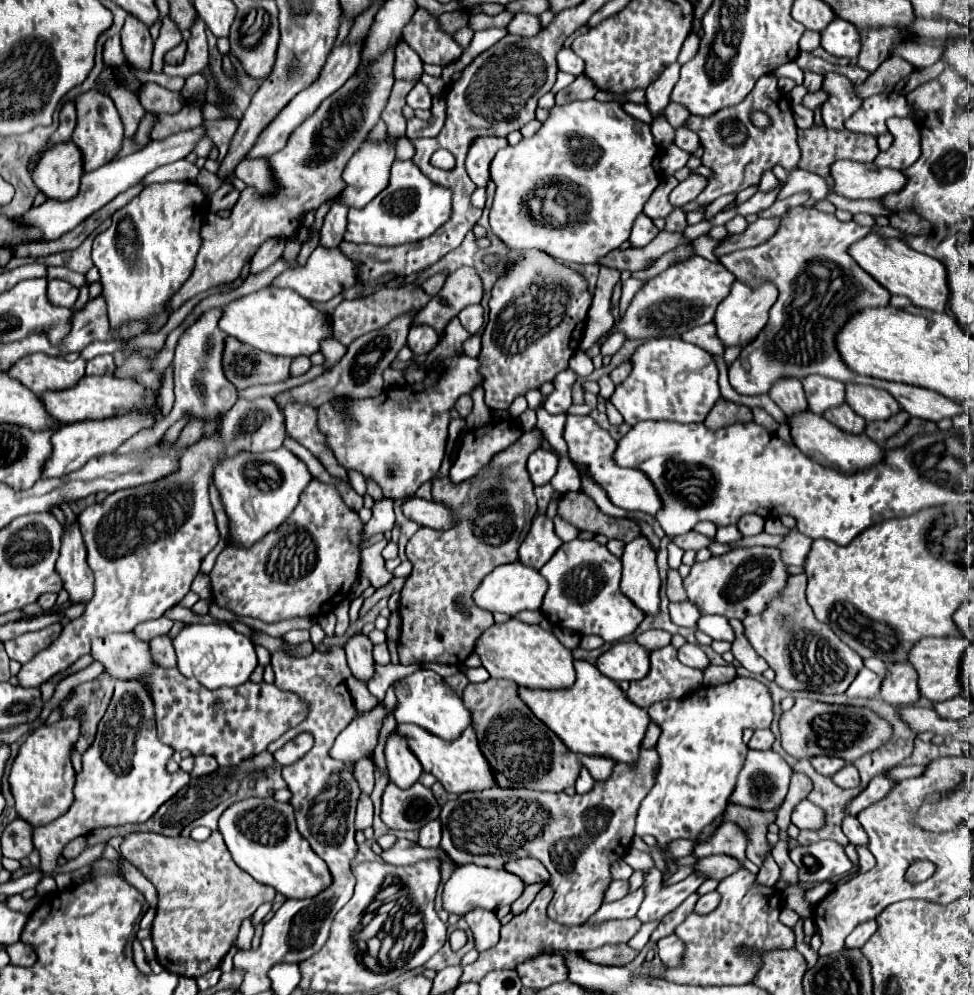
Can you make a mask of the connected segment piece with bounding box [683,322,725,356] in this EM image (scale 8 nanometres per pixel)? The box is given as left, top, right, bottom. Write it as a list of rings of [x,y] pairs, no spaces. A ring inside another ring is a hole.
[[[709,322],[709,324],[703,324],[703,326],[697,326],[689,332],[683,334],[683,340],[685,342],[691,342],[699,348],[703,348],[705,352],[713,354],[713,356],[723,356],[725,348],[723,348],[723,342],[719,340],[717,332],[715,332],[715,324]]]

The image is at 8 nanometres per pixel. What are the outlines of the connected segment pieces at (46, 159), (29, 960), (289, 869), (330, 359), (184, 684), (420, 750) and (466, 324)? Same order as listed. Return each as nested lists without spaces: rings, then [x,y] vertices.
[[[73,142],[53,146],[35,166],[33,180],[47,200],[71,200],[77,196],[83,176],[83,158]]]
[[[17,942],[17,944],[11,944],[7,946],[7,954],[9,954],[9,964],[15,964],[15,966],[33,966],[37,956],[35,952],[23,944],[23,942]]]
[[[245,798],[233,802],[219,816],[217,830],[223,836],[233,862],[257,882],[273,886],[285,898],[313,898],[331,884],[325,862],[297,832],[295,814],[289,802],[277,802],[275,798]]]
[[[331,338],[331,340],[323,340],[323,344],[321,344],[321,352],[323,352],[323,356],[325,356],[325,360],[327,360],[327,368],[331,368],[335,362],[339,362],[341,358],[339,356],[343,356],[345,354],[345,346],[341,344],[341,342],[337,342],[335,338]]]
[[[117,632],[111,636],[105,636],[103,640],[93,640],[91,646],[93,660],[103,664],[103,672],[109,674],[113,680],[143,680],[147,684],[147,692],[155,704],[155,724],[157,724],[157,736],[163,744],[171,746],[175,752],[189,750],[193,756],[207,754],[215,756],[219,766],[239,766],[243,760],[251,760],[257,754],[265,752],[271,742],[275,742],[279,736],[283,736],[289,728],[295,728],[307,718],[309,704],[295,696],[293,692],[283,692],[275,684],[267,682],[251,682],[241,684],[239,688],[219,688],[219,690],[207,690],[197,680],[185,678],[177,668],[163,668],[161,664],[155,664],[151,658],[149,642],[139,640],[133,632]]]
[[[397,724],[395,732],[407,740],[409,750],[421,762],[423,770],[433,774],[445,786],[447,792],[463,794],[463,792],[477,792],[477,790],[495,786],[493,772],[479,750],[479,744],[471,726],[467,726],[467,730],[463,730],[463,734],[455,738],[453,742],[439,740],[439,736],[431,736],[431,732],[427,732],[425,728],[417,728],[415,724]]]
[[[475,304],[475,306],[467,306],[463,308],[457,318],[461,320],[463,328],[469,332],[469,334],[477,334],[479,328],[483,326],[483,308],[481,304]]]

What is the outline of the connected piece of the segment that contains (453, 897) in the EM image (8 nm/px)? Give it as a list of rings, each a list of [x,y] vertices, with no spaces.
[[[463,864],[463,866],[457,866],[451,878],[445,882],[443,908],[449,914],[457,914],[459,918],[463,918],[467,912],[475,908],[495,912],[503,906],[511,906],[523,894],[523,890],[525,890],[525,882],[507,870],[495,870],[495,868],[485,868],[477,864]]]

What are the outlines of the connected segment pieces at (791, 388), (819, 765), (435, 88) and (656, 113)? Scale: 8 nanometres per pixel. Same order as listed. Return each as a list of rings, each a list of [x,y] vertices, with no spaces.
[[[779,378],[771,390],[769,390],[769,398],[787,414],[795,414],[801,410],[807,410],[807,400],[805,400],[805,392],[803,386],[797,378]]]
[[[813,756],[813,758],[809,758],[809,762],[823,776],[833,776],[837,770],[841,770],[845,766],[843,760],[833,758],[833,756]]]
[[[425,72],[422,74],[420,81],[428,87],[433,96],[441,94],[446,88],[446,84],[441,77],[433,77]]]
[[[674,62],[669,67],[665,69],[665,72],[653,82],[647,86],[645,90],[645,106],[649,108],[653,120],[661,116],[661,112],[665,110],[665,106],[669,104],[669,94],[675,86],[675,82],[679,80],[681,65]]]

